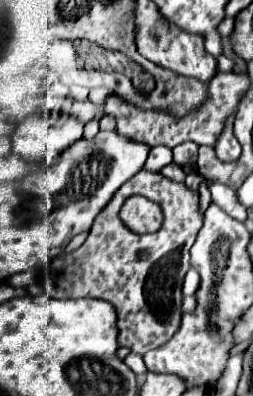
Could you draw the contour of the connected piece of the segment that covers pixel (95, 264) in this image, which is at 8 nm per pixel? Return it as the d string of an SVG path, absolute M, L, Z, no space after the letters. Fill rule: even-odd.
M143 169L121 185L97 215L85 243L71 253L57 257L43 271L41 285L45 293L55 299L97 297L109 301L119 317L119 345L145 355L169 341L181 323L181 283L189 271L189 249L201 229L201 219L195 191L183 183L171 183L165 177L159 177L159 173ZM133 195L143 195L161 205L165 221L157 233L137 235L121 221L121 205ZM141 249L149 251L149 261L137 259Z

